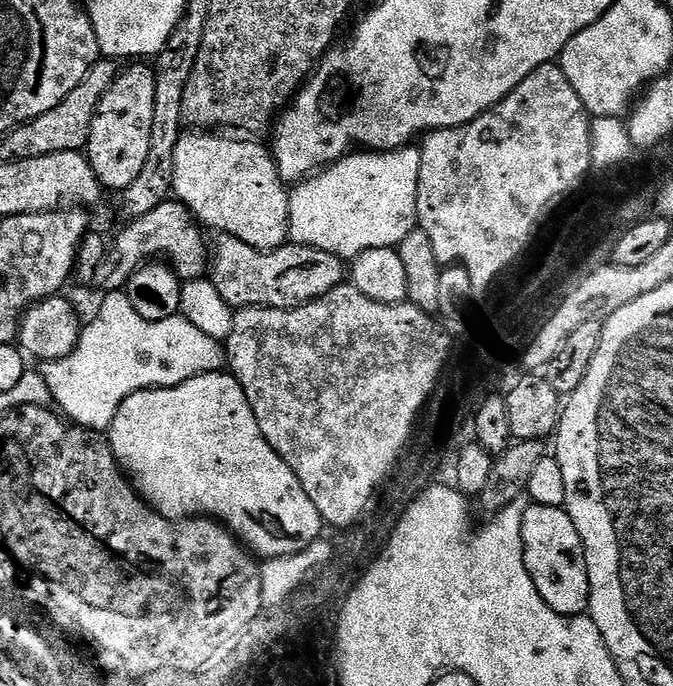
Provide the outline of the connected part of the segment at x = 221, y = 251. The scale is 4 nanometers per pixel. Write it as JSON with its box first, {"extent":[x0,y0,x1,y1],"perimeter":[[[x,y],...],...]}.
{"extent":[210,234,345,310],"perimeter":[[[216,234],[213,237],[210,240],[210,283],[221,300],[234,310],[297,308],[345,283],[345,261],[326,250],[289,242],[271,252],[263,252],[233,236]]]}

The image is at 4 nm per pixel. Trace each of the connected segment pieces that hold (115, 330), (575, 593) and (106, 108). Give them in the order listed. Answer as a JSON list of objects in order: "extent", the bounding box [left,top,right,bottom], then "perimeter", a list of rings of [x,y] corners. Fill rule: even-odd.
[{"extent":[42,290,228,434],"perimeter":[[[124,290],[109,292],[103,299],[104,301],[101,302],[100,309],[96,312],[96,317],[94,317],[89,324],[87,321],[87,323],[83,325],[80,333],[80,340],[76,344],[76,349],[74,349],[65,360],[49,360],[42,368],[44,381],[52,395],[52,404],[55,405],[55,407],[59,409],[71,423],[75,424],[77,428],[86,428],[90,432],[98,432],[101,434],[107,433],[114,422],[116,411],[122,406],[122,402],[126,402],[126,398],[130,398],[130,394],[141,392],[147,388],[173,388],[195,376],[225,371],[228,363],[228,354],[225,345],[221,343],[221,341],[210,338],[202,330],[198,330],[198,326],[191,324],[184,316],[177,314],[170,318],[162,318],[158,322],[150,322],[146,318],[140,317],[140,315],[134,311],[134,306],[130,306],[130,298],[128,297],[127,291]]]},{"extent":[522,503,590,616],"perimeter":[[[529,503],[522,518],[522,546],[526,570],[530,570],[530,578],[534,586],[538,586],[538,594],[542,594],[546,606],[563,616],[585,615],[590,598],[586,554],[582,538],[567,510]]]},{"extent":[86,62,156,194],"perimeter":[[[136,62],[133,68],[128,68],[117,75],[115,82],[106,90],[102,102],[98,102],[98,110],[94,122],[90,126],[86,155],[94,174],[98,178],[101,189],[113,188],[116,194],[123,193],[124,189],[138,178],[146,157],[150,154],[150,130],[154,130],[154,82],[156,73],[147,63]]]}]

